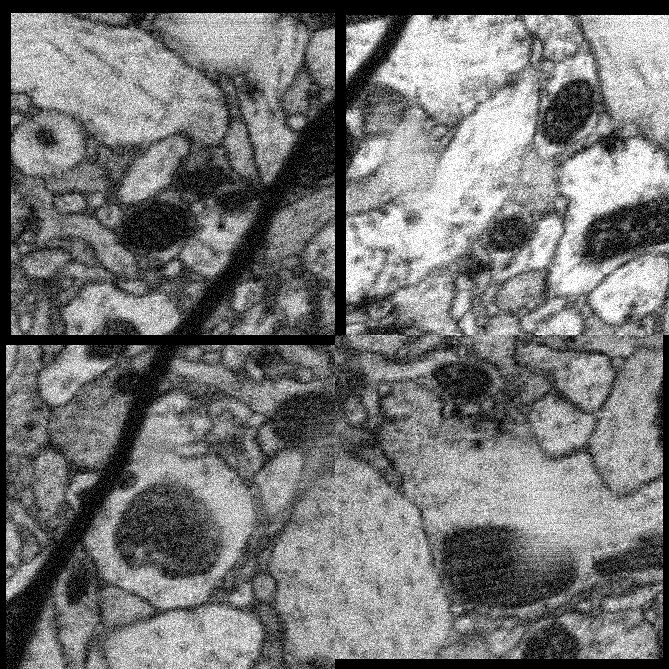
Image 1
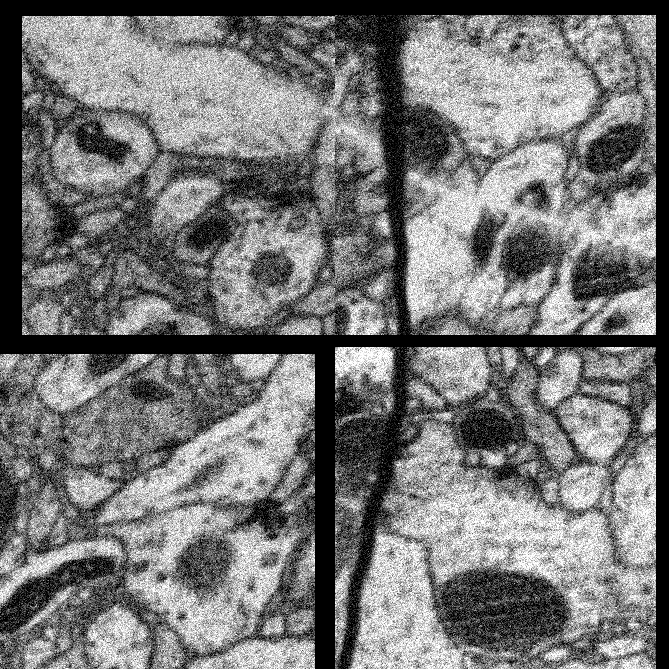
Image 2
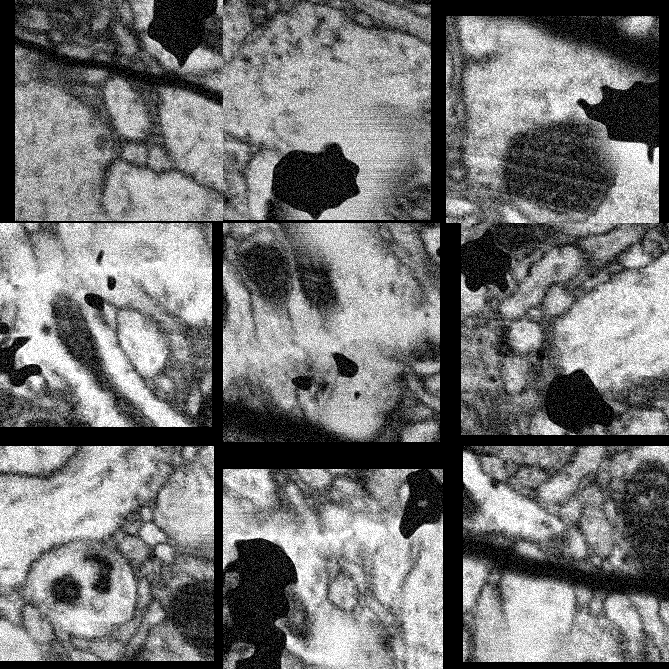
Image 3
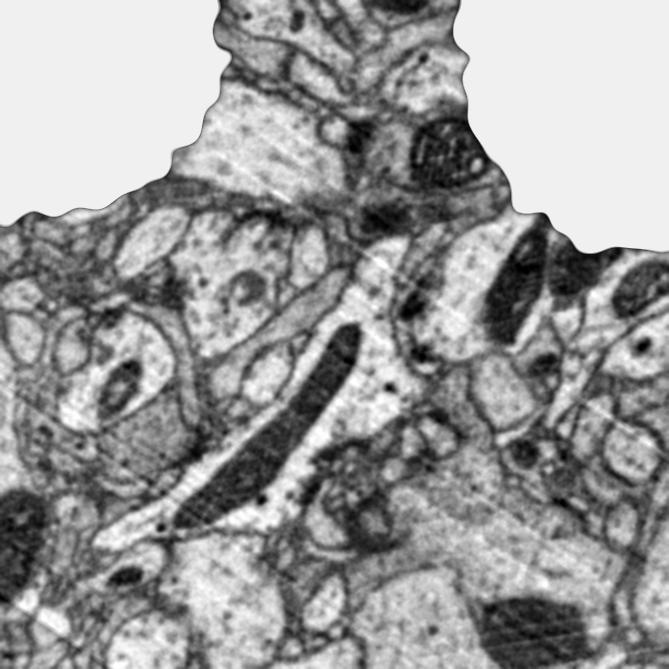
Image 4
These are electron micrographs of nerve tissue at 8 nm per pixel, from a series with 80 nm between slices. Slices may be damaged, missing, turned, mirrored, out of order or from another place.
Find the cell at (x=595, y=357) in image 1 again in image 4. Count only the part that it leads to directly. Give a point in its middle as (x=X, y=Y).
(x=630, y=452)

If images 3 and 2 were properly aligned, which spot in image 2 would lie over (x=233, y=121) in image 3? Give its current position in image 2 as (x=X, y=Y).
(x=578, y=117)

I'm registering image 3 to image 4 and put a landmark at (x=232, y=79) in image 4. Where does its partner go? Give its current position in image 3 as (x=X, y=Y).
(x=625, y=272)

